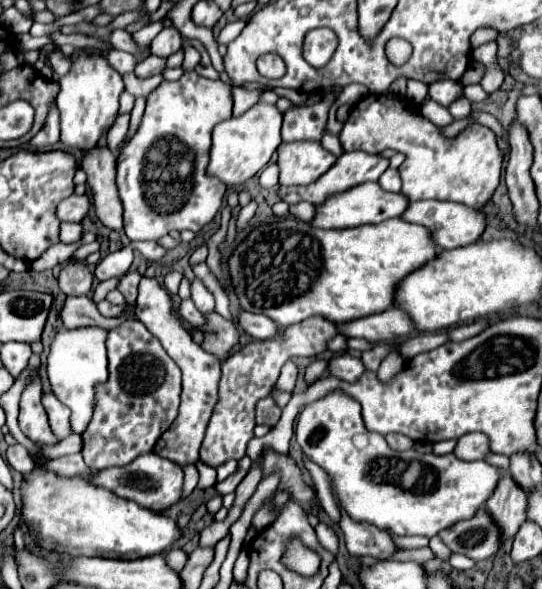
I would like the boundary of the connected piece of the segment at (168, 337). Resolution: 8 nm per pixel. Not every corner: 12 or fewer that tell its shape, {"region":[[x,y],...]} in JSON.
{"region":[[154,278],[136,318],[182,370],[182,402],[154,452],[196,462],[216,406],[220,360],[170,314]]}

